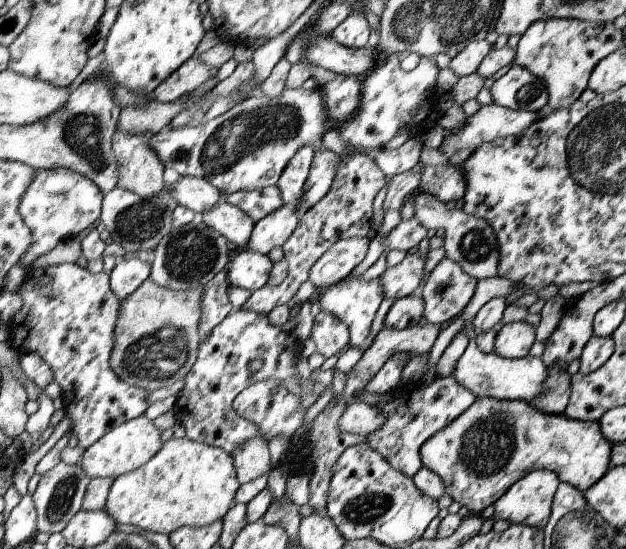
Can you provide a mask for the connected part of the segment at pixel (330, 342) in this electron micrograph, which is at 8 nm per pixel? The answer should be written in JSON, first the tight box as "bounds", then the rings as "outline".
{"bounds":[311,311,350,359],"outline":[[[320,311],[313,323],[311,338],[316,343],[318,353],[324,355],[324,358],[330,359],[338,355],[346,345],[350,347],[348,327],[334,316],[326,311]]]}

